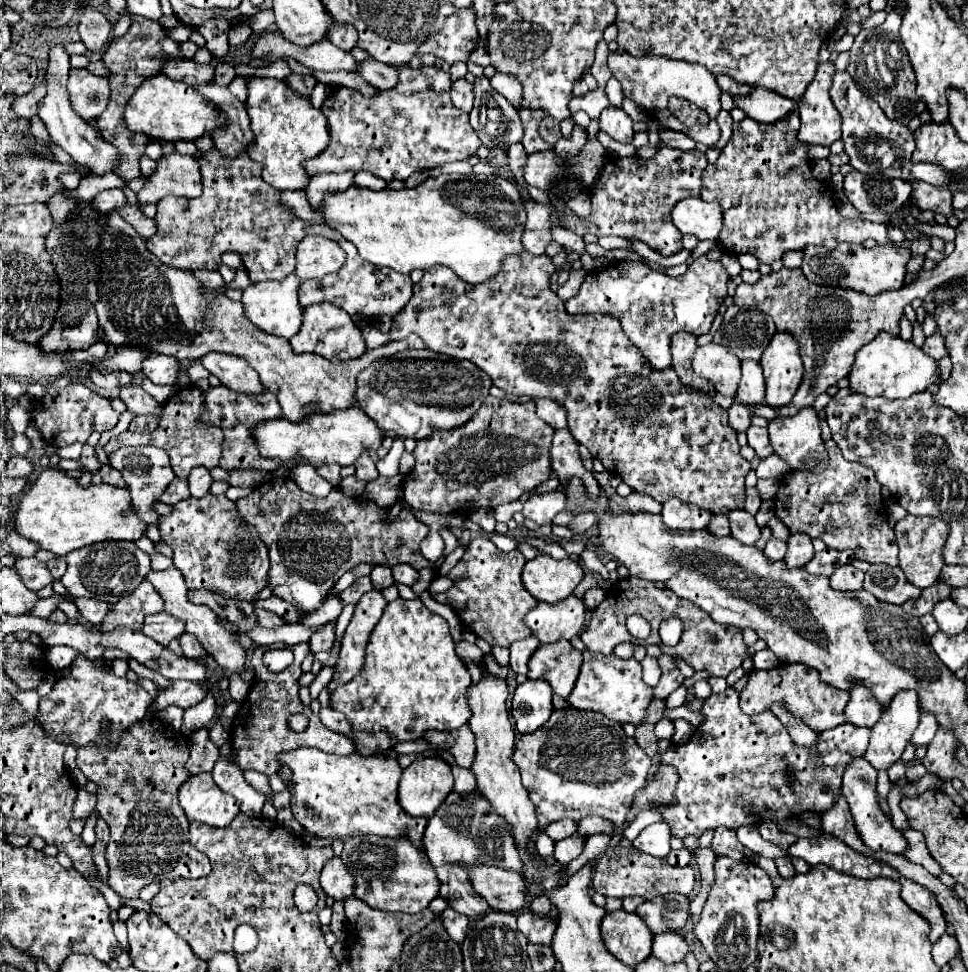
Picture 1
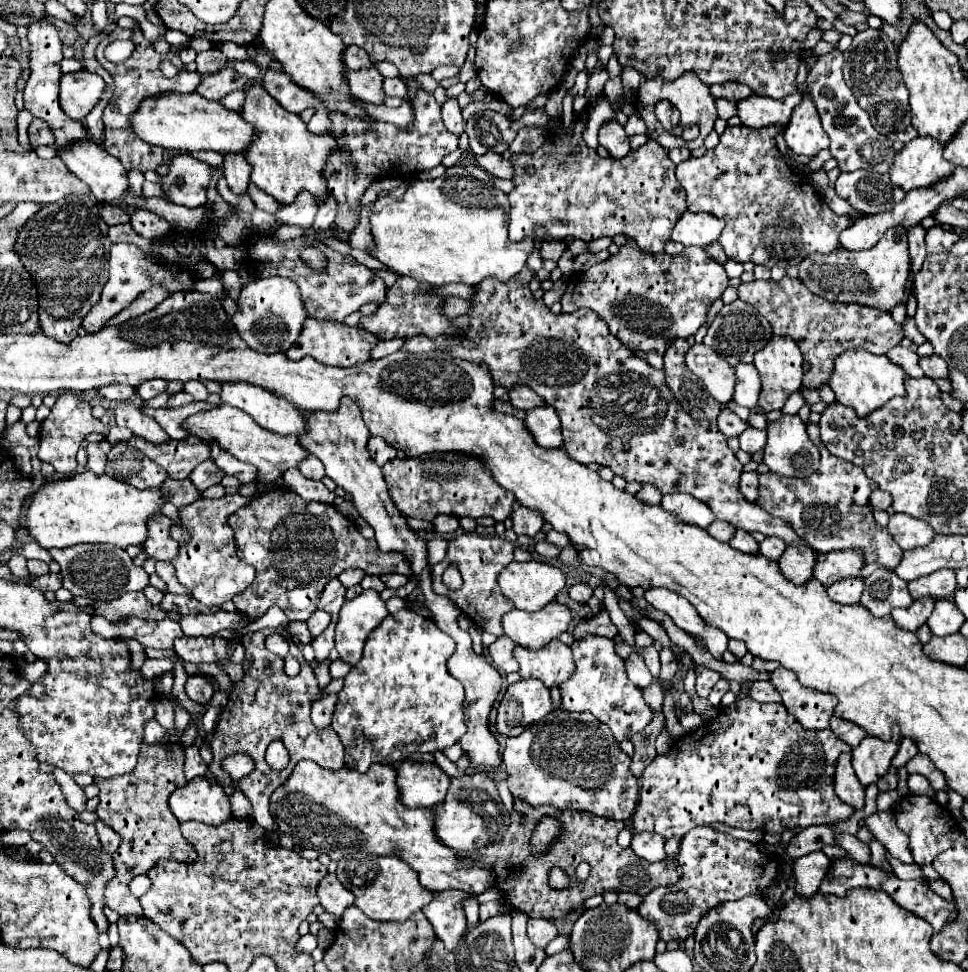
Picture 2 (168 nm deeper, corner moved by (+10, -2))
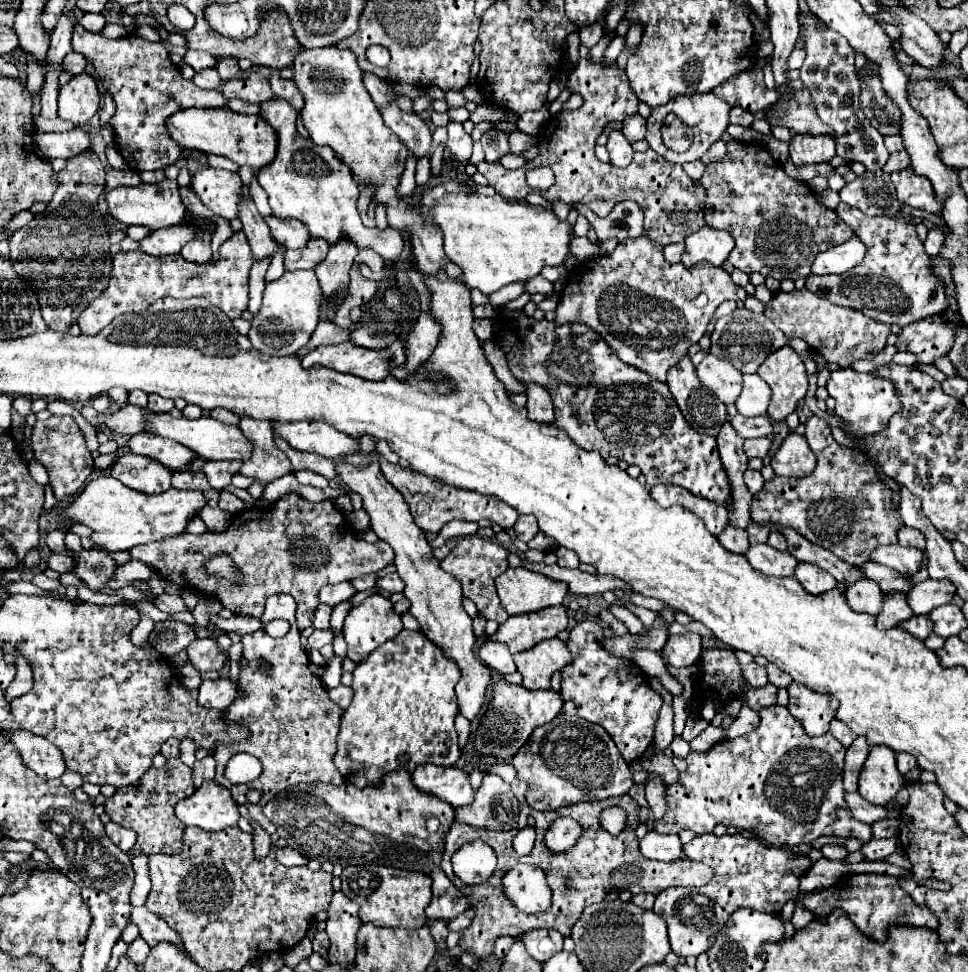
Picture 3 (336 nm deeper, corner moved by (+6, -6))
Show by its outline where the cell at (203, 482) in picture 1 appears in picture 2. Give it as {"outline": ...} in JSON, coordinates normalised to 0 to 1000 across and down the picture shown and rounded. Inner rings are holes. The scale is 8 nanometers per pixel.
{"outline":[[[214,472],[214,474],[208,476],[208,478],[204,478],[204,480],[199,483],[199,487],[195,489],[197,497],[199,497],[206,505],[212,505],[212,503],[218,501],[218,499],[224,499],[230,491],[232,491],[232,487],[230,487],[218,472]]]}

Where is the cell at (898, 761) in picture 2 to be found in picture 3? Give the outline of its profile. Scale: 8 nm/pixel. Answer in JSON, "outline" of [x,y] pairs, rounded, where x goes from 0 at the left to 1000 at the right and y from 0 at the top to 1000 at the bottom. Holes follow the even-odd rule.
{"outline":[[[929,773],[929,775],[925,775],[925,779],[927,779],[927,791],[929,791],[931,797],[935,797],[937,793],[941,793],[941,791],[947,789],[947,781],[943,781],[941,775]]]}

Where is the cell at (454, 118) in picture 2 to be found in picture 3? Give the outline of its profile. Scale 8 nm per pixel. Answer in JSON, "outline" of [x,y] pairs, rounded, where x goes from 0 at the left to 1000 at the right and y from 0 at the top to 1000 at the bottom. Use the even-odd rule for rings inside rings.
{"outline":[[[464,127],[464,143],[460,145],[462,153],[464,153],[464,166],[470,170],[482,168],[487,162],[487,151],[489,151],[489,143],[487,139],[482,139],[476,131],[476,127]]]}

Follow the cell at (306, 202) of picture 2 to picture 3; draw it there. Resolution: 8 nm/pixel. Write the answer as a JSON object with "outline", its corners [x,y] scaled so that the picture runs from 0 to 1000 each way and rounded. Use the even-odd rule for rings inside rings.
{"outline":[[[280,221],[280,223],[274,223],[274,229],[280,236],[280,244],[294,256],[311,256],[319,248],[319,242],[315,242],[315,234],[311,234],[311,229],[303,225],[288,227],[288,225],[282,225]]]}

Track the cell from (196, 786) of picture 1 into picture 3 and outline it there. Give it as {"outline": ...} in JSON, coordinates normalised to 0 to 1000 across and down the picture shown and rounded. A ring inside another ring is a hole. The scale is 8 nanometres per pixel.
{"outline":[[[212,803],[197,820],[181,828],[181,838],[193,851],[208,851],[212,855],[228,855],[245,849],[247,830],[239,814],[222,803]]]}

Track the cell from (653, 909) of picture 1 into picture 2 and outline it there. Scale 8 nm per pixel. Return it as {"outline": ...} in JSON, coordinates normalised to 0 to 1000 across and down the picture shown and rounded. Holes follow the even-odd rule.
{"outline":[[[720,851],[712,855],[704,865],[699,886],[706,894],[704,906],[699,906],[697,913],[679,913],[679,917],[673,917],[658,935],[662,943],[677,950],[681,966],[685,968],[708,966],[714,962],[722,943],[745,927],[765,925],[774,919],[786,921],[803,902],[805,890],[805,882],[792,882],[780,867],[759,863],[737,851]]]}

